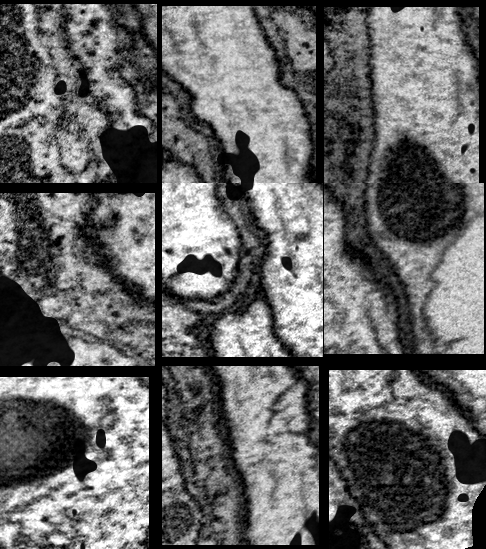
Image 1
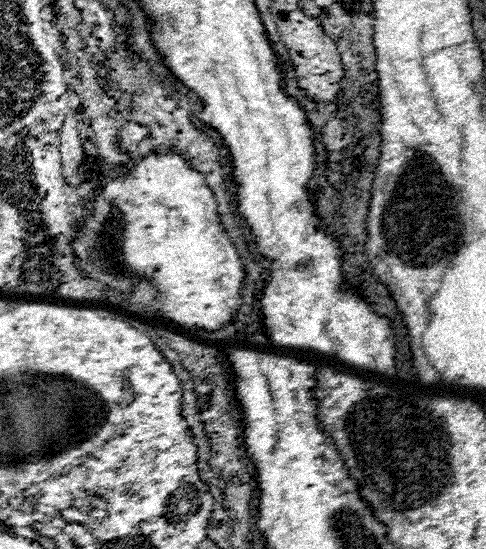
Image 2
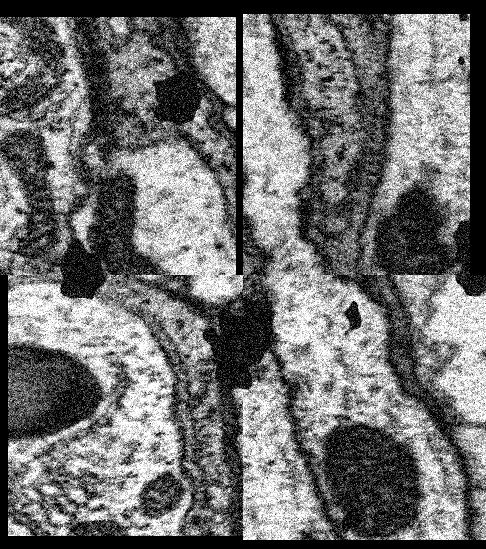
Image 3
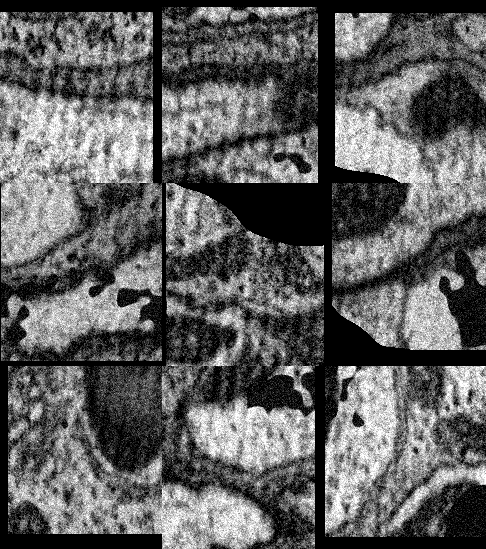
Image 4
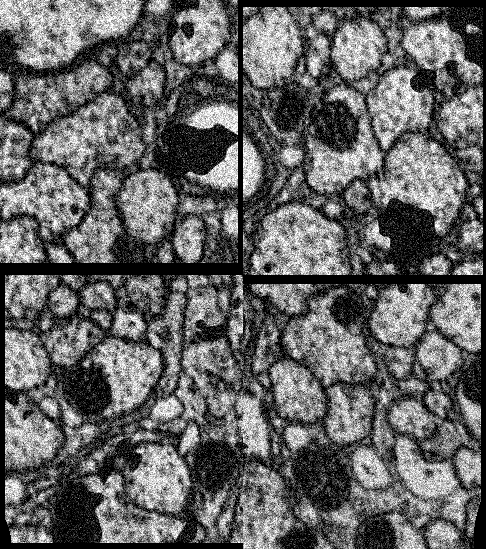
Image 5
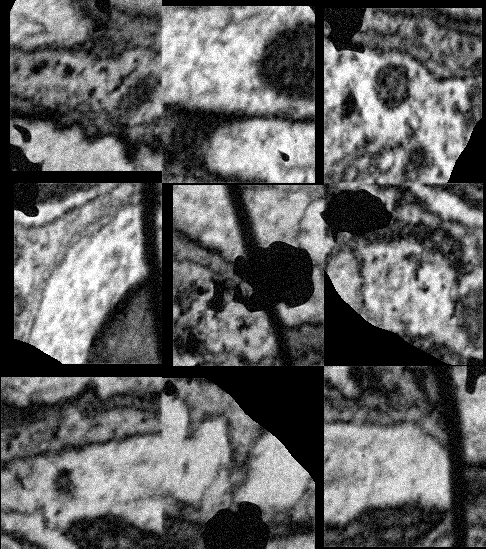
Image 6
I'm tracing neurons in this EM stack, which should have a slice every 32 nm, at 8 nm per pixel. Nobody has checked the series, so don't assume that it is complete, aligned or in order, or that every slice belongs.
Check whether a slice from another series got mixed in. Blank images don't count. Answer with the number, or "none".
5

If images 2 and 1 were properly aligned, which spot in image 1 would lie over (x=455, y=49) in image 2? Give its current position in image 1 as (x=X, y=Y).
(x=449, y=45)

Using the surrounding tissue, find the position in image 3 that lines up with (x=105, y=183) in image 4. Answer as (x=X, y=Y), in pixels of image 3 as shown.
(x=140, y=111)

